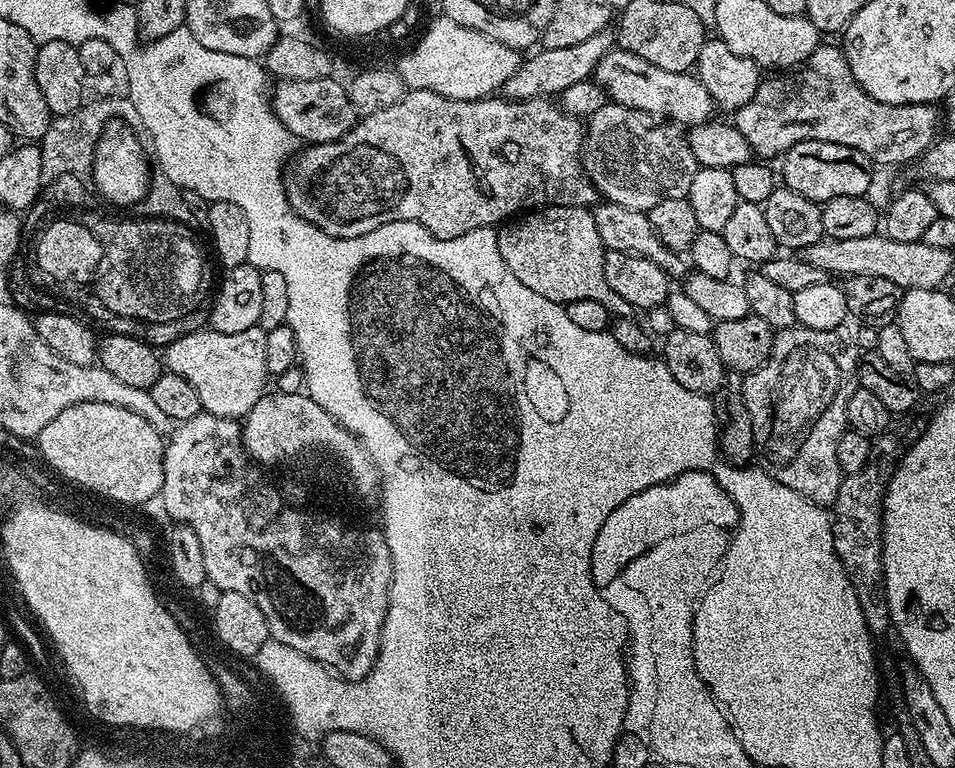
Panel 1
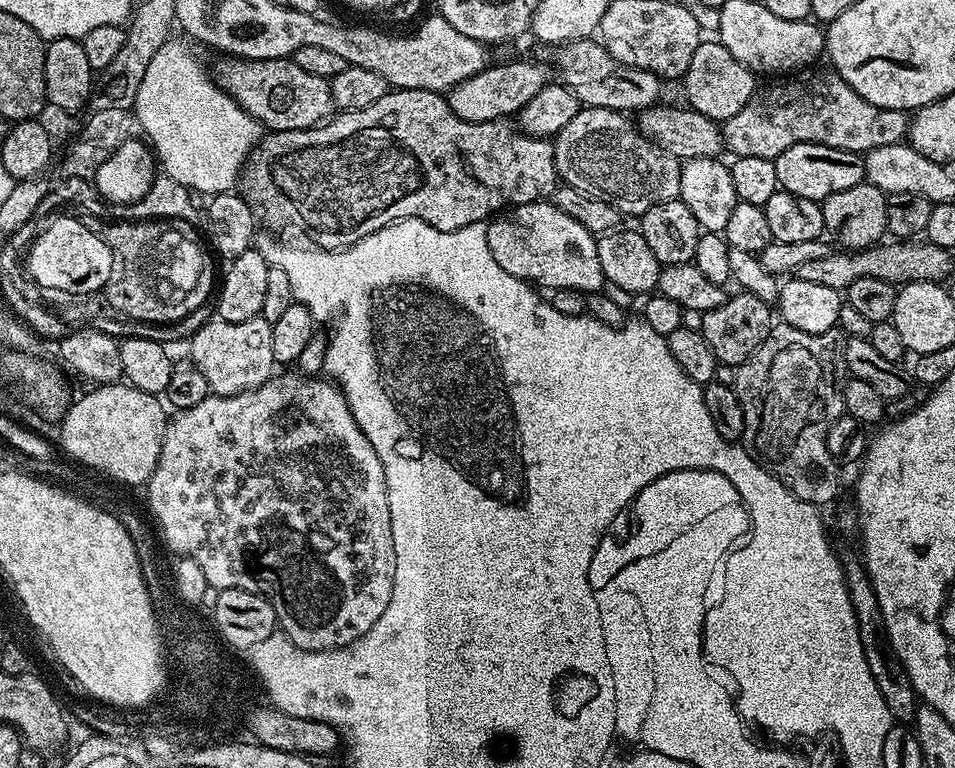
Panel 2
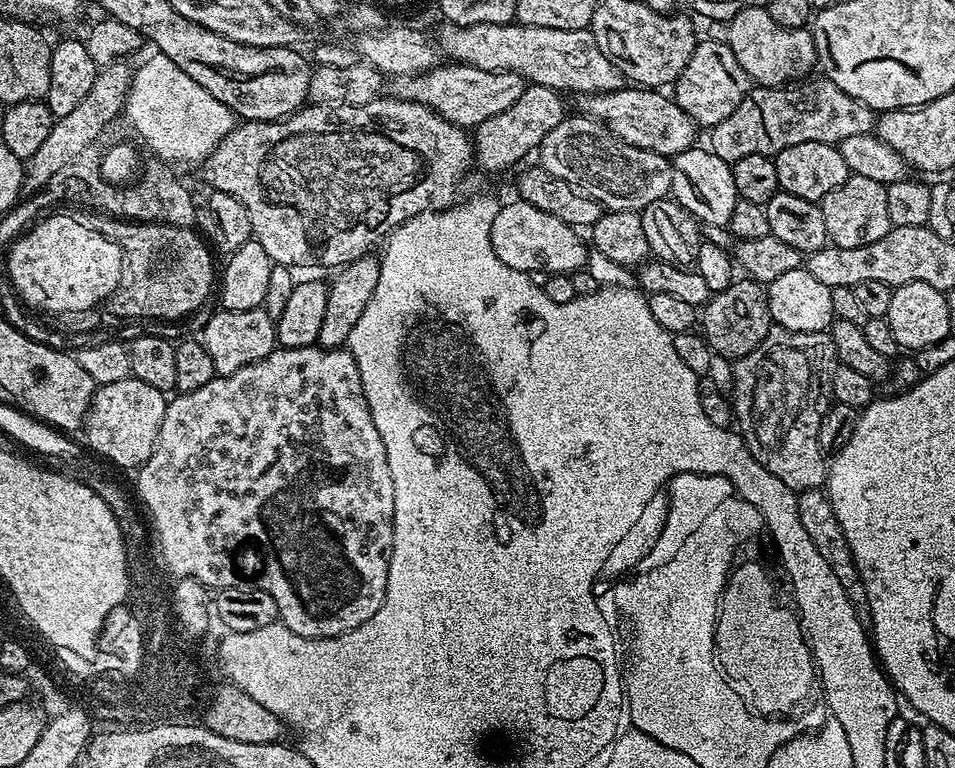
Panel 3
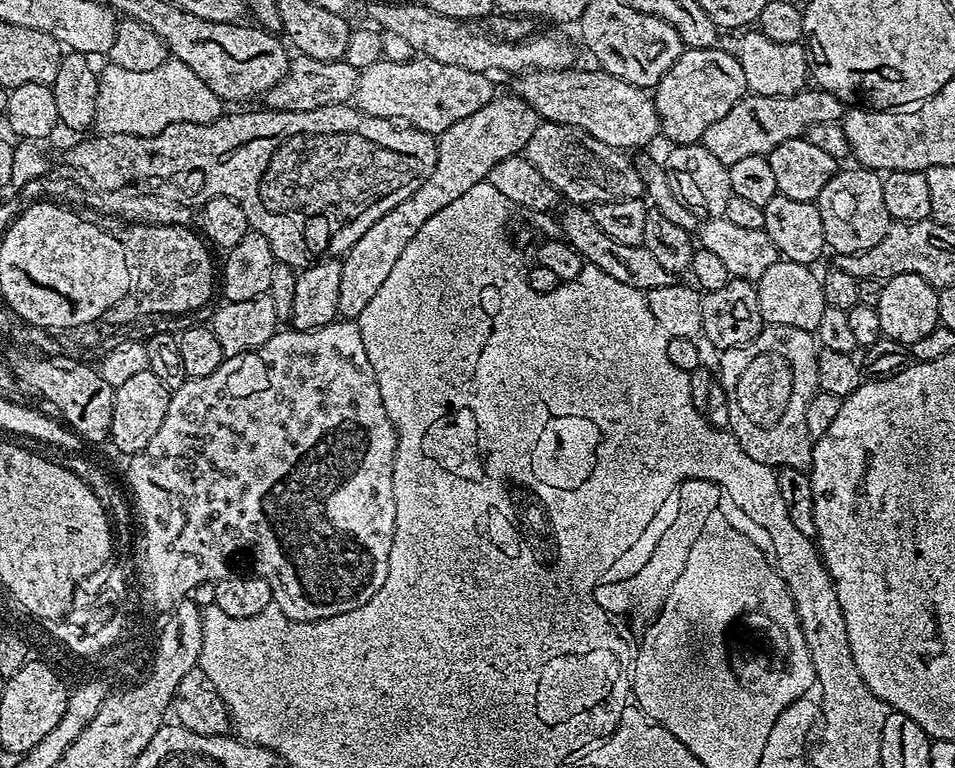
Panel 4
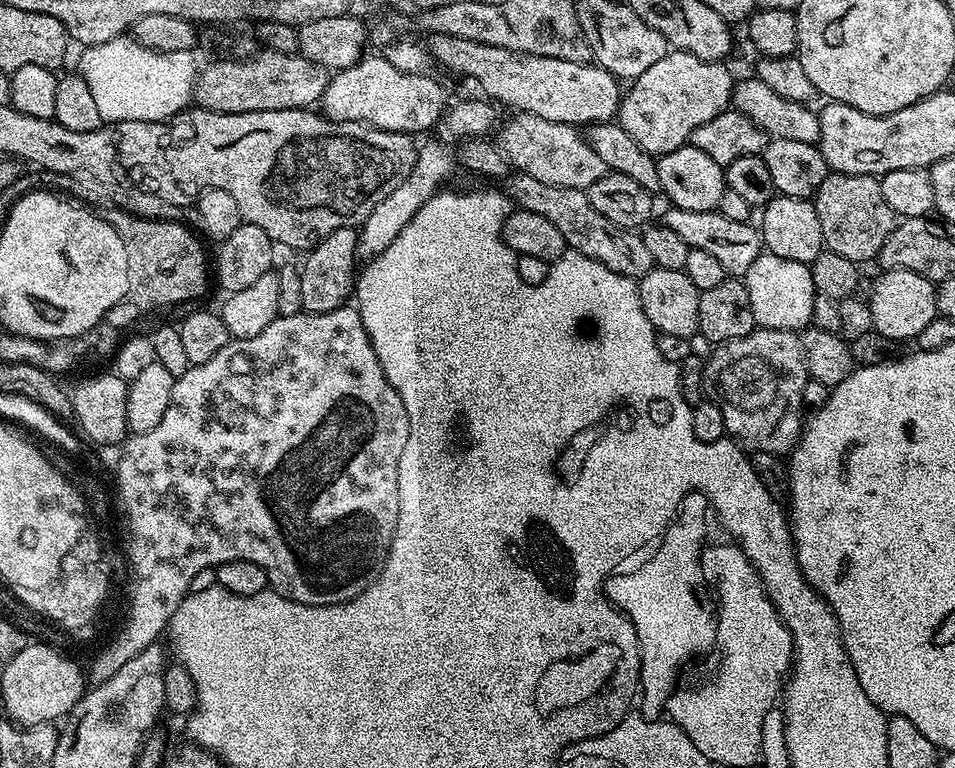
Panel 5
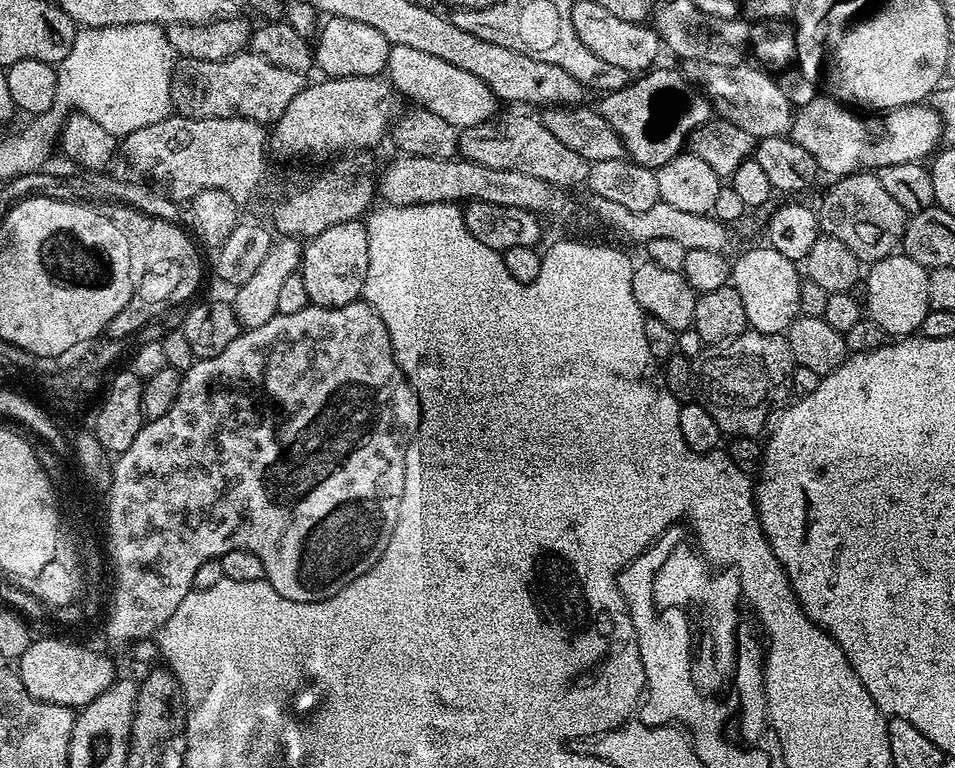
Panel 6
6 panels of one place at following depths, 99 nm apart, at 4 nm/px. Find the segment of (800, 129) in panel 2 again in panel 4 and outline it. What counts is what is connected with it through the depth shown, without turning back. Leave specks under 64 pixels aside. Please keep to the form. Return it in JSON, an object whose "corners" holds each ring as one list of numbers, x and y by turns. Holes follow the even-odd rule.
{"corners":[[805,90,793,96,754,96,744,97,718,122,713,122,702,141,704,148,718,158,718,162,730,165,742,158,767,156,774,146,782,146,787,140,801,139,810,126,834,124,846,111,845,101,823,90]]}

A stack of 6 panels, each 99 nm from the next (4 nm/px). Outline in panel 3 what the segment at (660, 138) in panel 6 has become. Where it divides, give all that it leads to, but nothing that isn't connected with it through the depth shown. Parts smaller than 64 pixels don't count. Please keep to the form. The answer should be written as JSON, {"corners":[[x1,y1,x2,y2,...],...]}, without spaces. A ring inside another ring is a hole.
{"corners":[[701,39,696,45,690,62,686,62,686,70,676,79,674,99,676,104,698,126,711,126,722,122,722,118,730,118,734,110,747,96,750,81,746,70,738,66,738,58,734,58,734,50,723,39],[676,91,676,92,675,92]]}

